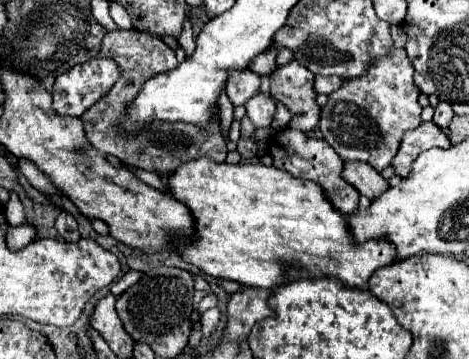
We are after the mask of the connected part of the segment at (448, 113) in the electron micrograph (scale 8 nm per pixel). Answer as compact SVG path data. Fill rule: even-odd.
M439 103L439 105L435 105L435 115L433 115L433 123L435 125L439 125L439 127L447 127L449 125L449 121L453 119L453 111L451 111L451 107L449 107L449 103Z

